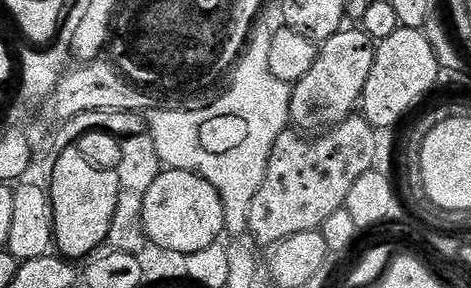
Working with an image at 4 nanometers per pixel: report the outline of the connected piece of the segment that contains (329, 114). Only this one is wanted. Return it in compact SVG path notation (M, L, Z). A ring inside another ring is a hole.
M341 28L323 42L314 60L314 68L292 86L290 122L297 131L327 132L339 122L353 117L355 110L352 109L361 105L366 80L370 80L370 68L374 68L376 42L363 28L348 29Z

